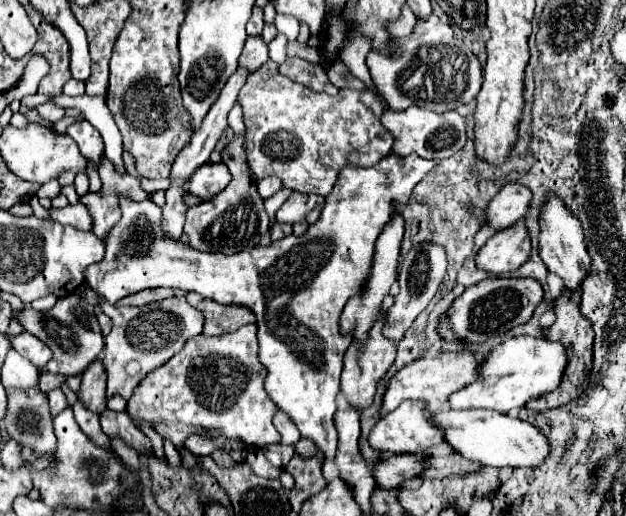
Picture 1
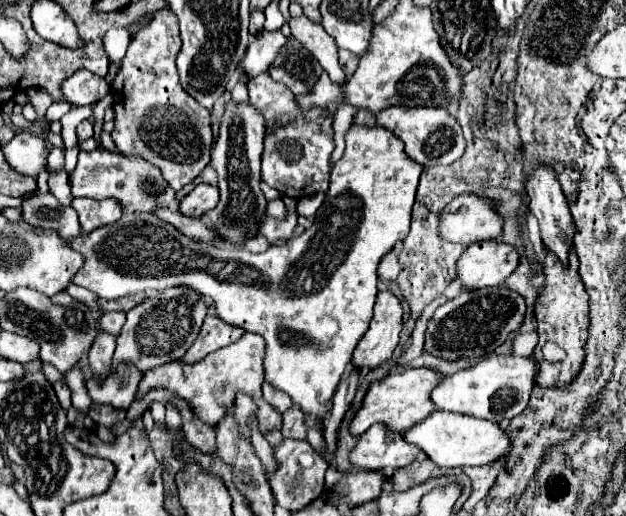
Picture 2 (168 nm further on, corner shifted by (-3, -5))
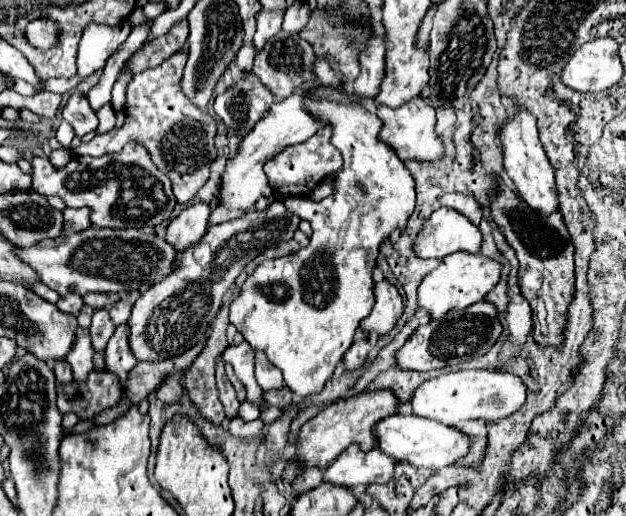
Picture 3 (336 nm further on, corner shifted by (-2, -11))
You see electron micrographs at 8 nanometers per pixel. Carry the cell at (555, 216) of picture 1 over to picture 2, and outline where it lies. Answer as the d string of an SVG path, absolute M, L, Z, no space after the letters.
M540 166L538 170L534 170L526 182L526 192L530 196L530 212L538 218L540 224L540 236L542 242L548 250L552 250L556 254L556 258L568 266L568 254L574 248L574 236L576 236L576 228L574 228L574 218L572 212L568 208L566 196L562 194L562 188L556 180L556 174L552 174L552 168L548 166Z

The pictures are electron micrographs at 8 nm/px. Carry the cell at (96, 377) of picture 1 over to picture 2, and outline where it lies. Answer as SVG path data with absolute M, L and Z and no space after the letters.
M100 332L88 352L88 364L94 372L94 378L104 380L110 374L112 368L112 354L114 354L114 344L116 338L112 334Z

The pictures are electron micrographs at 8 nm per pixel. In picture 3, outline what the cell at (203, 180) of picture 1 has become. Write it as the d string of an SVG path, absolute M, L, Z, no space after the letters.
M197 202L189 208L185 208L171 224L167 226L165 240L173 244L177 252L187 250L191 244L197 244L201 236L207 230L207 218L209 218L209 206L203 202Z

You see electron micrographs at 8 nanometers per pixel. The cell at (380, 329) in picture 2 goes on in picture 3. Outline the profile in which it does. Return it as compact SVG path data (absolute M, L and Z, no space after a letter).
M387 280L375 282L373 296L375 296L375 304L373 304L371 316L367 316L367 320L363 320L361 328L363 328L363 332L367 332L371 336L383 336L399 320L399 316L403 312L403 300L401 300L401 294L397 292L397 288L393 284L389 284Z

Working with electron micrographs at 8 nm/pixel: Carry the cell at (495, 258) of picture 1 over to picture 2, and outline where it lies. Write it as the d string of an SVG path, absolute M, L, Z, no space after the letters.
M484 240L466 248L458 260L458 280L466 290L502 284L520 262L518 248L502 240Z

